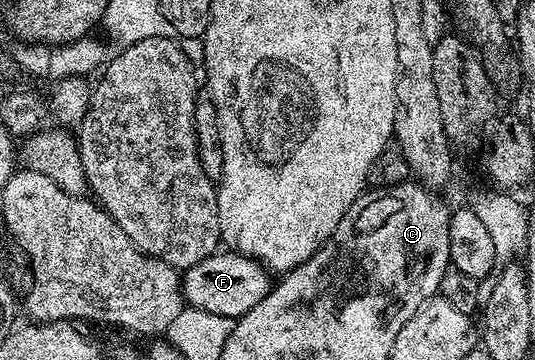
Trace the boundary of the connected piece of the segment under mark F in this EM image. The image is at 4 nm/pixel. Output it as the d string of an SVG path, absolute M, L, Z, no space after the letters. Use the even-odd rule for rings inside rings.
M216 252L201 264L182 271L183 301L187 306L196 306L205 312L217 312L232 320L245 316L249 308L254 308L265 300L273 285L272 275L262 262L234 252Z

